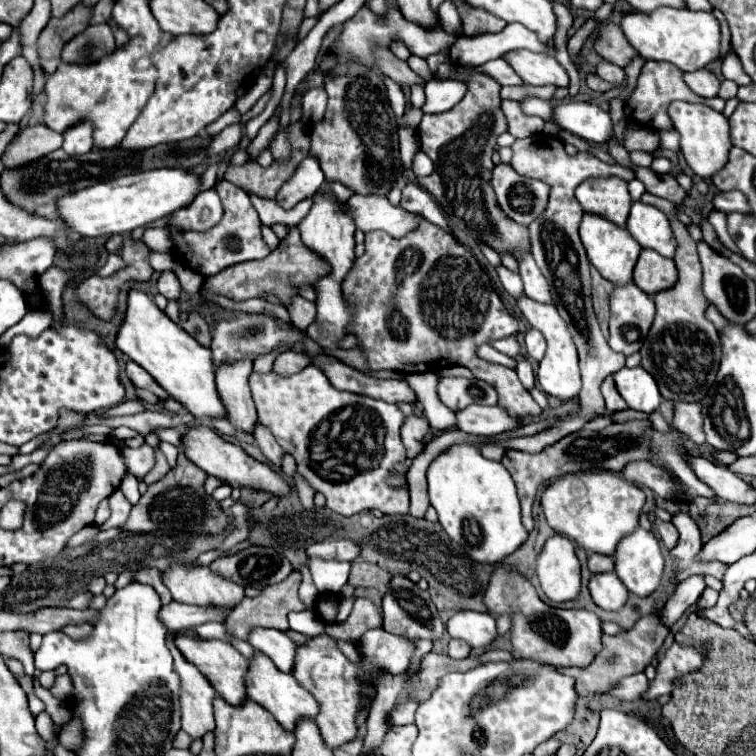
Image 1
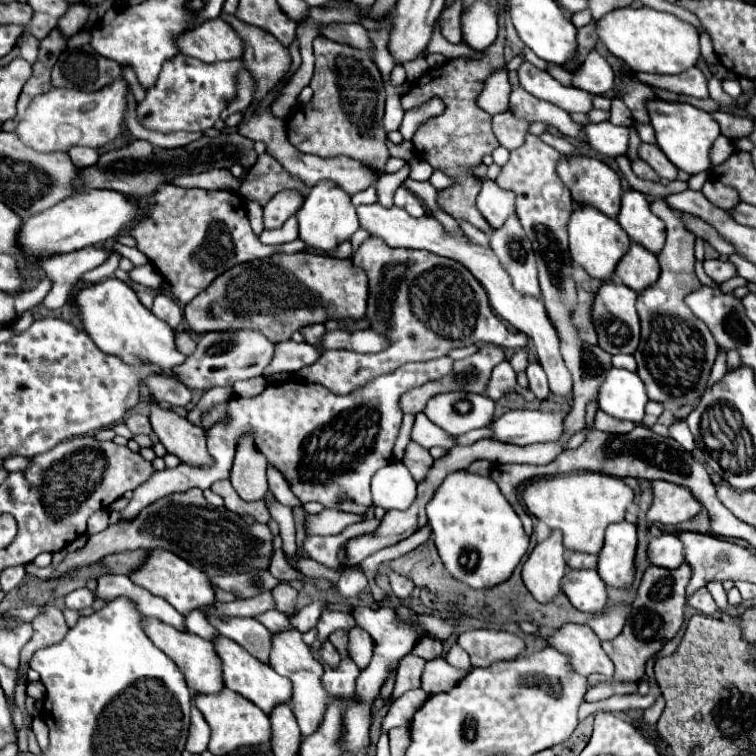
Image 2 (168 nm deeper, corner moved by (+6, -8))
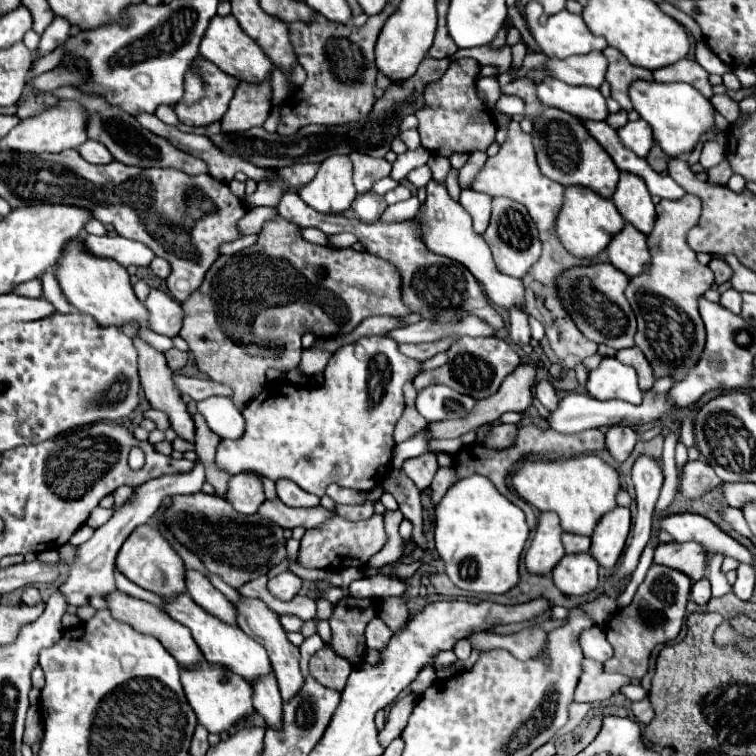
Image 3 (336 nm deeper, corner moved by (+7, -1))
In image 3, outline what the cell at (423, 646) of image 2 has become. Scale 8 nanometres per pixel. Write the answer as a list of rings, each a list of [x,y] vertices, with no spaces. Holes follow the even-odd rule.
[[[440,651],[440,653],[436,653],[436,657],[432,659],[432,665],[436,667],[436,669],[440,669],[440,667],[446,667],[446,665],[452,665],[456,661],[456,655],[452,653],[452,651]]]

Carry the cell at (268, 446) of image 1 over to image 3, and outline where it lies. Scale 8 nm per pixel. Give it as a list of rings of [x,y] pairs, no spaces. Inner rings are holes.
[[[278,479],[276,491],[278,491],[280,501],[286,505],[292,505],[292,507],[316,507],[316,505],[320,505],[320,499],[316,495],[302,491],[290,479]]]

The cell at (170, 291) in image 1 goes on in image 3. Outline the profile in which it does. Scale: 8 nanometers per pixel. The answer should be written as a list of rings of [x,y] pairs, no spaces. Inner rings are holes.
[[[152,289],[148,299],[144,301],[144,305],[150,311],[148,323],[150,323],[152,331],[156,331],[160,335],[168,335],[168,337],[174,337],[180,333],[184,311],[174,297],[166,295],[160,289]]]

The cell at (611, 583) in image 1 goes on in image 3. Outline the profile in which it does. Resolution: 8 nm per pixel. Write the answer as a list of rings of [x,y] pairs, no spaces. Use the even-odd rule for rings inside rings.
[[[564,555],[552,571],[554,585],[564,595],[588,595],[598,587],[598,563],[592,555]]]

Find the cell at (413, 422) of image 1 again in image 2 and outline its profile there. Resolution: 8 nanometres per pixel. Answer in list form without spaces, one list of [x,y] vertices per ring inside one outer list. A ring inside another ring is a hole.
[[[409,442],[405,458],[403,458],[403,464],[413,474],[415,482],[421,482],[421,480],[425,480],[429,468],[433,466],[433,458],[431,458],[431,454],[425,448],[421,448],[415,442]]]

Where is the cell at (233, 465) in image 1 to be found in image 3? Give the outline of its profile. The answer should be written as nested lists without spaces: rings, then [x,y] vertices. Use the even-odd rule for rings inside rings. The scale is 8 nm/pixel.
[[[134,339],[134,345],[138,349],[138,367],[140,367],[140,385],[144,389],[146,399],[150,401],[150,405],[158,411],[164,411],[168,415],[170,421],[170,429],[176,433],[176,437],[194,443],[196,439],[196,427],[194,427],[194,419],[192,415],[186,411],[186,403],[182,401],[182,395],[176,393],[176,387],[172,385],[172,369],[168,369],[166,359],[162,353],[158,353],[156,349],[152,349],[150,345]]]

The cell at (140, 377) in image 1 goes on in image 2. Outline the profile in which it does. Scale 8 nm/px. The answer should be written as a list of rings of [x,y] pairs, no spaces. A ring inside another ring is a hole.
[[[151,376],[151,378],[147,378],[145,384],[151,390],[151,394],[155,396],[155,400],[159,400],[159,402],[165,400],[171,406],[187,406],[193,400],[191,388],[187,388],[185,384],[181,384],[175,378]]]

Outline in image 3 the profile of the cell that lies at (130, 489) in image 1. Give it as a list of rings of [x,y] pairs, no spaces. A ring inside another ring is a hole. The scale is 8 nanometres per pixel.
[[[83,525],[74,533],[74,535],[70,538],[69,542],[73,546],[78,547],[82,543],[89,540],[92,537],[92,535],[94,534],[94,532],[95,532],[95,529],[93,529],[87,525]]]

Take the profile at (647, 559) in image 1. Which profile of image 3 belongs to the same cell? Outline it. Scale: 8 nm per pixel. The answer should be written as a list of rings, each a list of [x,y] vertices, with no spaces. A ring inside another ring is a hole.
[[[616,507],[612,513],[606,513],[594,533],[592,533],[592,549],[590,555],[606,569],[614,569],[630,531],[630,509]]]

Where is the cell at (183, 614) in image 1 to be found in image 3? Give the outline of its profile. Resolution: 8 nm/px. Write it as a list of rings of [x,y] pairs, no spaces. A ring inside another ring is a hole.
[[[284,571],[268,581],[268,591],[280,601],[290,601],[300,591],[300,585],[302,579],[298,575],[294,575],[292,571]]]

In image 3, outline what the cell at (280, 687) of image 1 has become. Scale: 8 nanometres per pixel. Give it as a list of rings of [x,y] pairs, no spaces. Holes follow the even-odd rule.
[[[184,593],[178,595],[170,601],[170,605],[166,607],[166,611],[182,625],[186,625],[192,631],[194,641],[198,643],[198,647],[202,649],[204,657],[208,663],[216,663],[222,665],[226,669],[230,669],[232,673],[240,675],[242,679],[246,679],[248,683],[256,683],[260,677],[264,675],[272,675],[272,665],[268,659],[266,649],[262,649],[260,643],[256,643],[252,637],[248,637],[240,627],[230,627],[226,623],[222,623],[220,619],[200,611],[200,607]]]

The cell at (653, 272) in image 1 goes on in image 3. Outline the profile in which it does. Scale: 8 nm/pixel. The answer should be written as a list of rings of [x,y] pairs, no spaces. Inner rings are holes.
[[[626,225],[608,245],[606,249],[610,263],[626,273],[628,277],[636,277],[646,271],[650,265],[650,251],[646,245],[646,235],[632,225]]]

